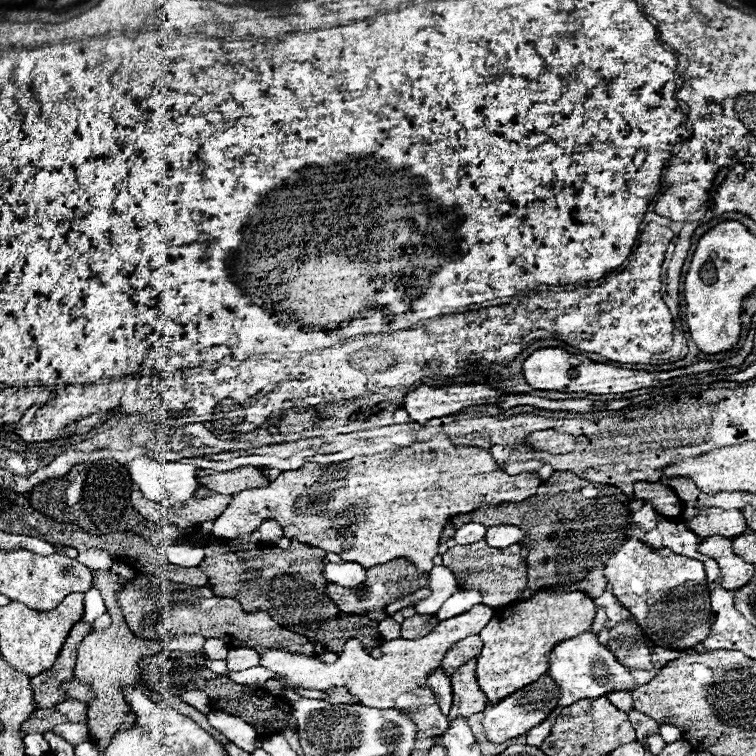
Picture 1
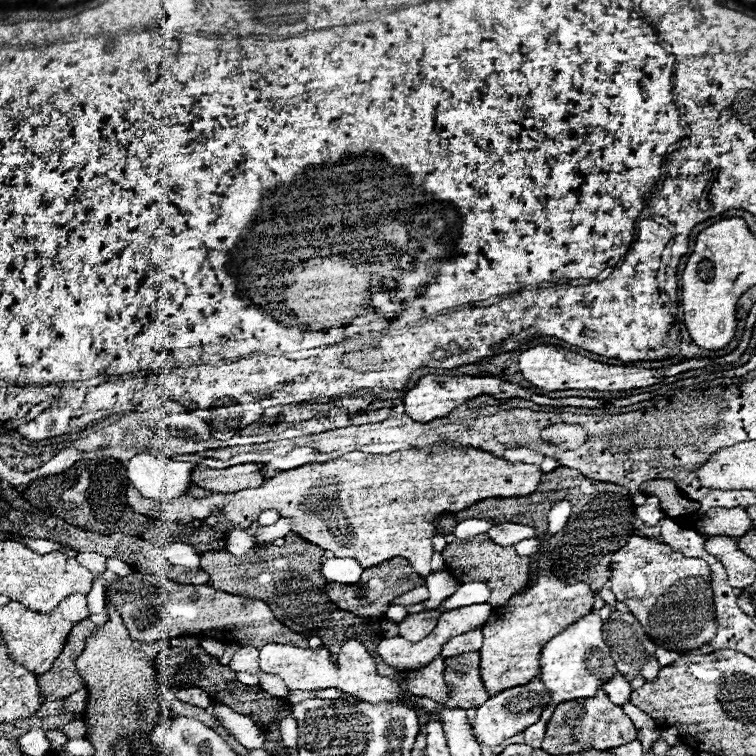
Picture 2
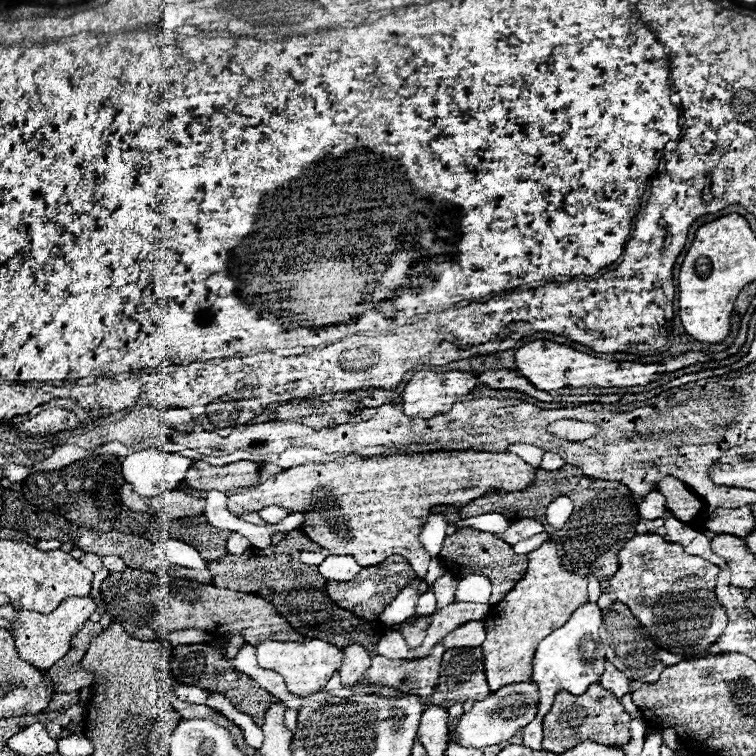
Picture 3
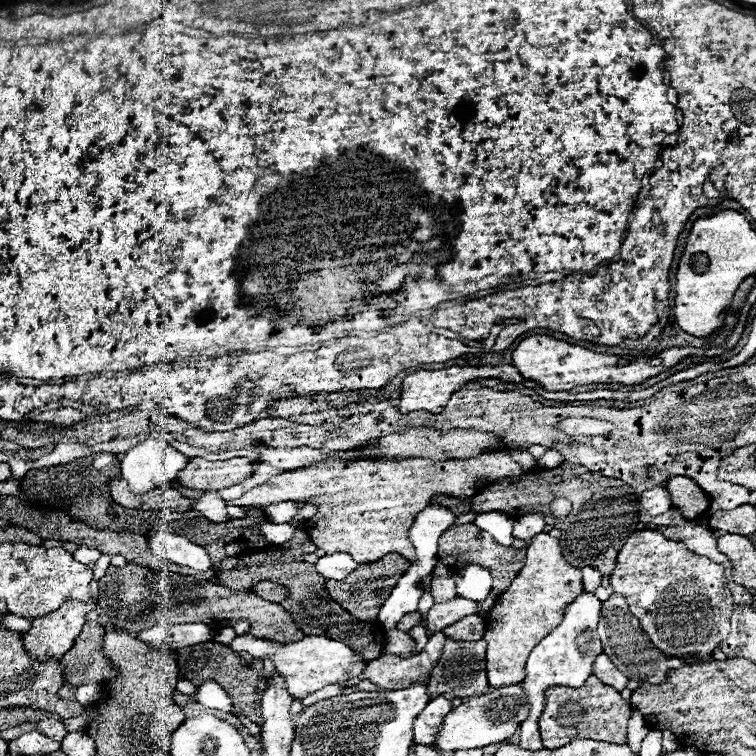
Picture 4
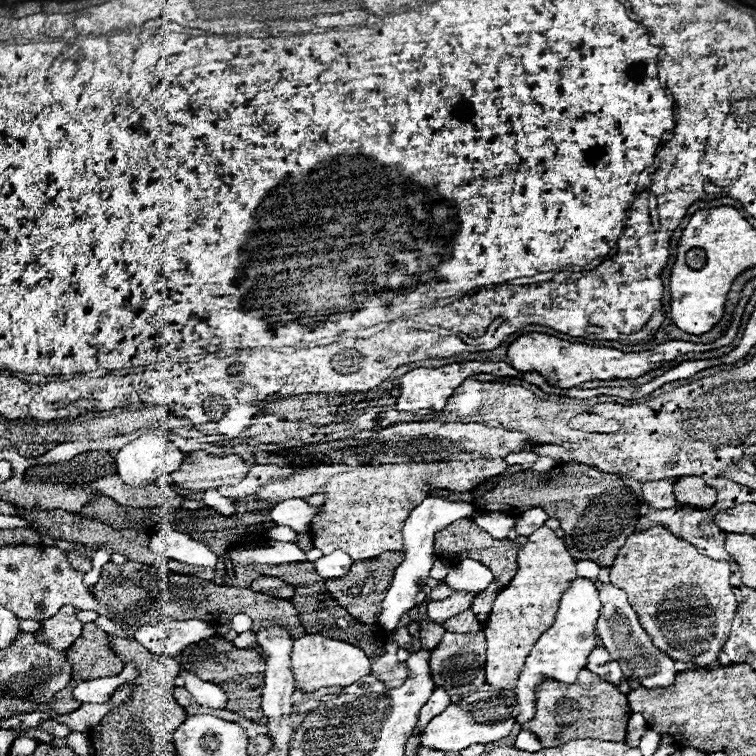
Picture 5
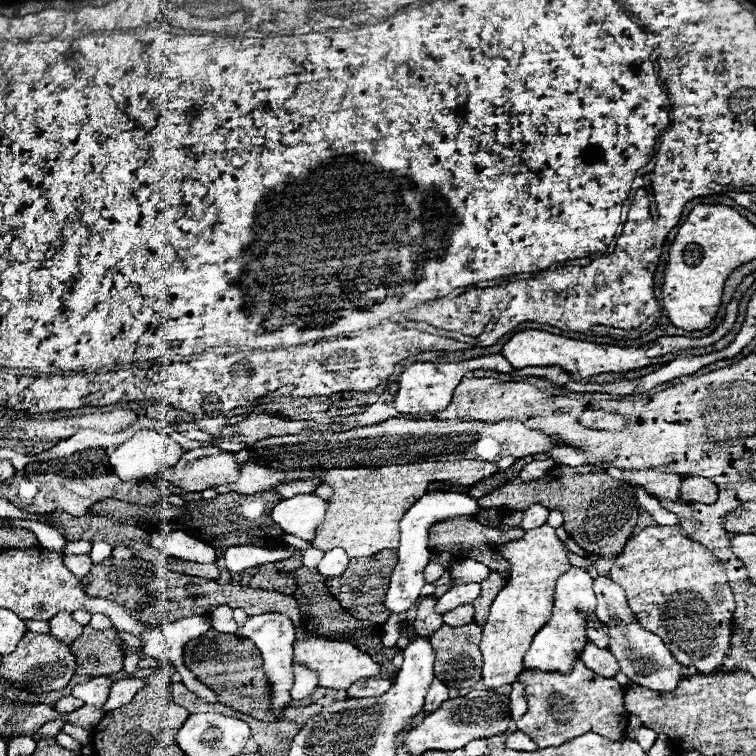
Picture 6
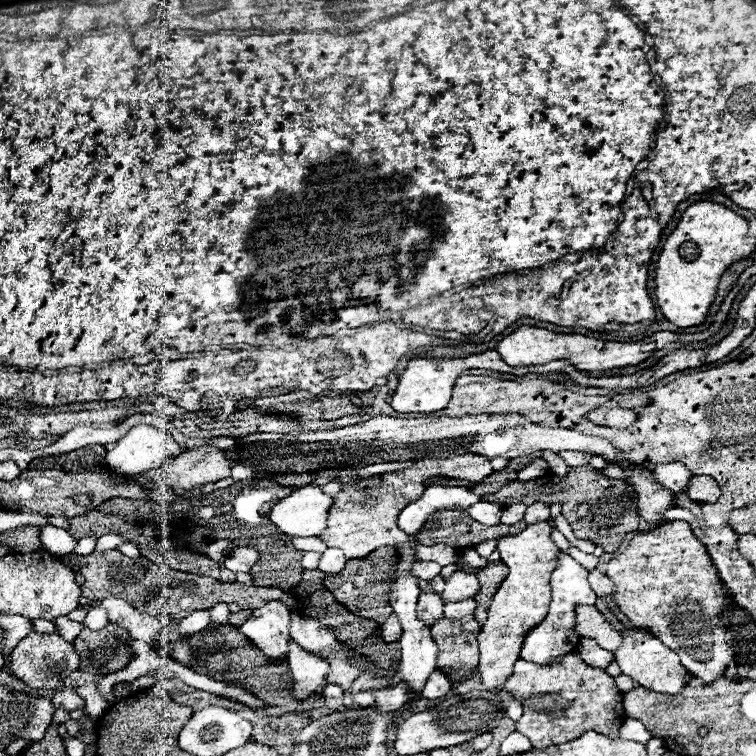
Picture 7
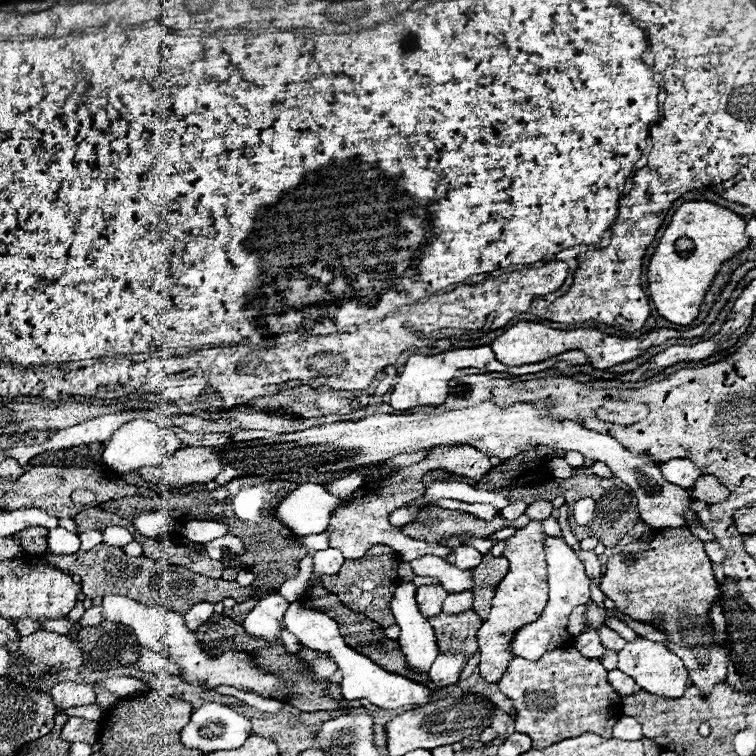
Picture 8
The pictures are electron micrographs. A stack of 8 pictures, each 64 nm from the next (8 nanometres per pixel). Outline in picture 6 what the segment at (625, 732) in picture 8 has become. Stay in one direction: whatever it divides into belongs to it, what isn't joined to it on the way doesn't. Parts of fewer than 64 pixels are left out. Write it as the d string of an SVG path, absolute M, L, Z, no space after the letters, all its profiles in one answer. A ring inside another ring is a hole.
M640 726L640 728L636 728L636 742L648 752L650 748L652 748L652 744L654 744L654 740L656 740L656 732L654 730L650 730L650 728L646 728L646 726Z

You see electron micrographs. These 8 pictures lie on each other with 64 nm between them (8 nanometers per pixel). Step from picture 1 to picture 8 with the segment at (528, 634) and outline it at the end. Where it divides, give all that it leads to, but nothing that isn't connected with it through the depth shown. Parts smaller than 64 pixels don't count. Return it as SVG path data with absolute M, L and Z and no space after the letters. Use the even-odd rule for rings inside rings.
M530 520L524 528L520 528L514 536L506 540L504 554L510 562L510 570L496 588L496 596L492 598L492 608L488 620L478 630L478 646L480 646L480 676L486 682L496 684L500 674L508 668L508 642L512 640L512 630L516 626L528 624L532 618L540 616L544 610L544 602L548 602L548 582L546 582L546 562L544 562L544 532L540 520Z

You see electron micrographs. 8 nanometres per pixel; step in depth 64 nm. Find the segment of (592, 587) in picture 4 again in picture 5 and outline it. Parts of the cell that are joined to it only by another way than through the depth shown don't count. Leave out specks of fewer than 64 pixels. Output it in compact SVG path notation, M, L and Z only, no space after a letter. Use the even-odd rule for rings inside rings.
M576 560L575 566L577 568L578 576L588 578L595 583L599 575L599 566L590 560Z

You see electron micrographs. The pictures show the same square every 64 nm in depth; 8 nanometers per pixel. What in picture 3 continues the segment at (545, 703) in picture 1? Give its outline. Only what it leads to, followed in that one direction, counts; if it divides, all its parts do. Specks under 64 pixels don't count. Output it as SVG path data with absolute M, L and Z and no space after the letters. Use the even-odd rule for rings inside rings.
M520 682L520 684L508 684L500 690L492 692L484 700L476 700L470 710L466 710L450 728L448 742L456 742L466 748L484 748L494 746L504 740L510 740L520 728L524 728L532 718L536 716L536 702L540 694L536 694L536 686L532 682Z

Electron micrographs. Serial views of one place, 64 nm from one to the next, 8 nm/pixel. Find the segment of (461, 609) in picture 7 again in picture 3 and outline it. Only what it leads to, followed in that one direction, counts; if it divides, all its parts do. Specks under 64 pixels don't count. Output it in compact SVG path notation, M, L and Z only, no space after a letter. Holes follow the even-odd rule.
M470 620L462 626L458 626L456 630L448 632L444 636L444 646L452 648L452 646L480 646L486 638L486 628L482 620Z

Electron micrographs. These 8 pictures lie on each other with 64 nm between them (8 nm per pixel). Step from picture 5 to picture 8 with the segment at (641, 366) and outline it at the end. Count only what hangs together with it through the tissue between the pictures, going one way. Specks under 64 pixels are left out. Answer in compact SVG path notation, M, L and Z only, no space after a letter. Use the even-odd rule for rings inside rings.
M520 320L512 328L508 328L502 336L498 336L492 342L492 350L496 352L496 358L508 366L520 366L520 364L534 364L542 362L550 356L556 356L566 350L584 350L588 356L588 362L594 368L612 368L616 364L624 364L624 346L620 346L618 336L604 334L600 328L576 328L576 330L556 330L540 322Z

